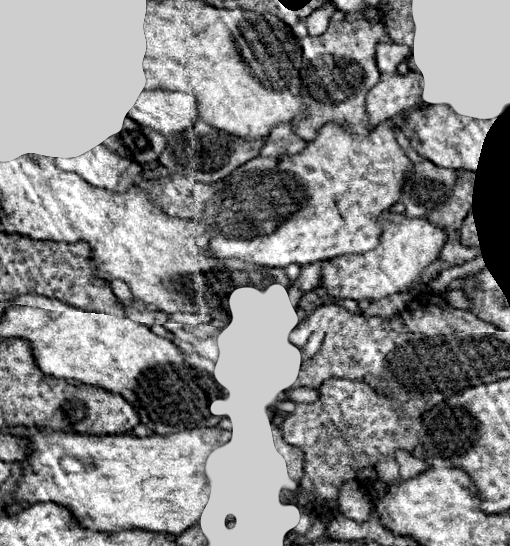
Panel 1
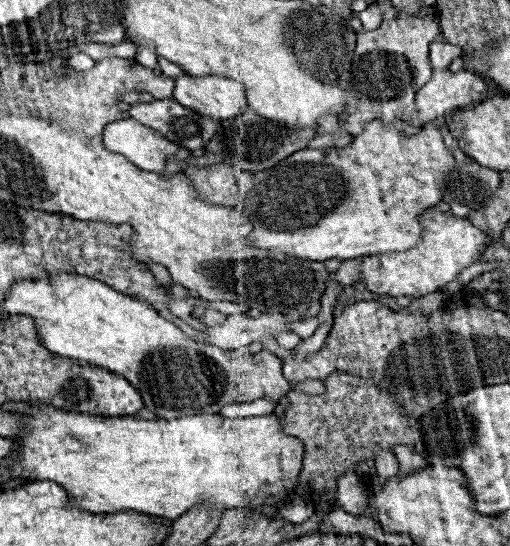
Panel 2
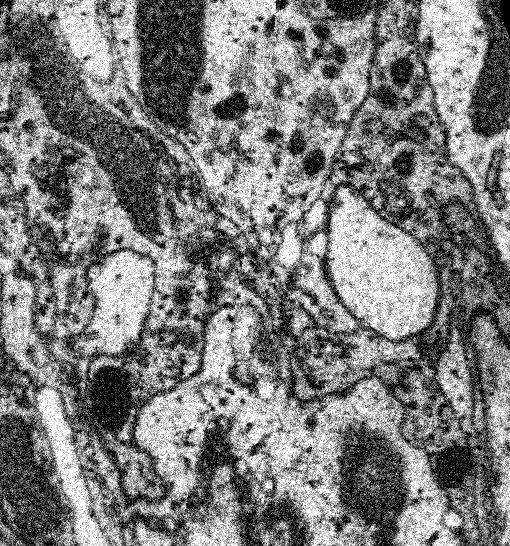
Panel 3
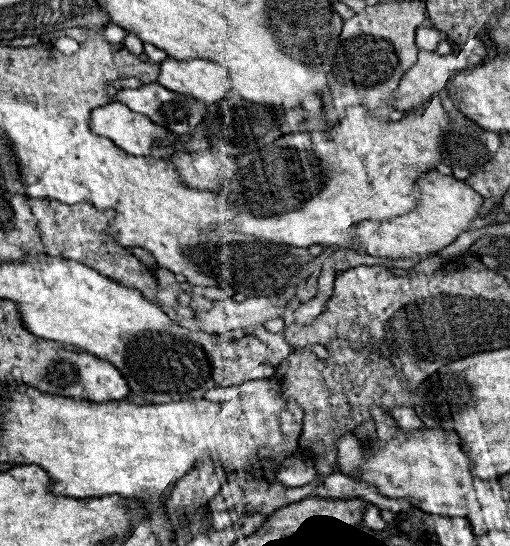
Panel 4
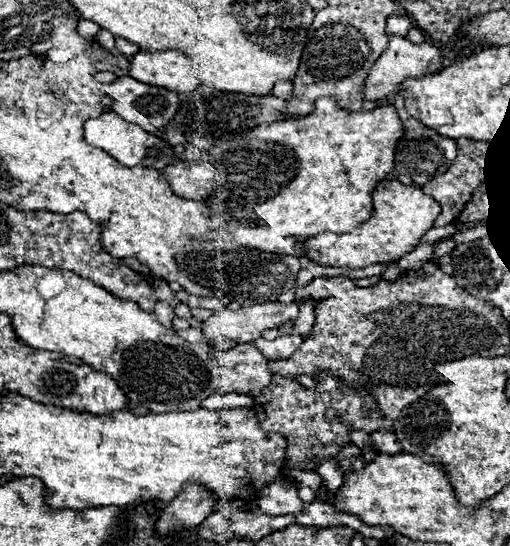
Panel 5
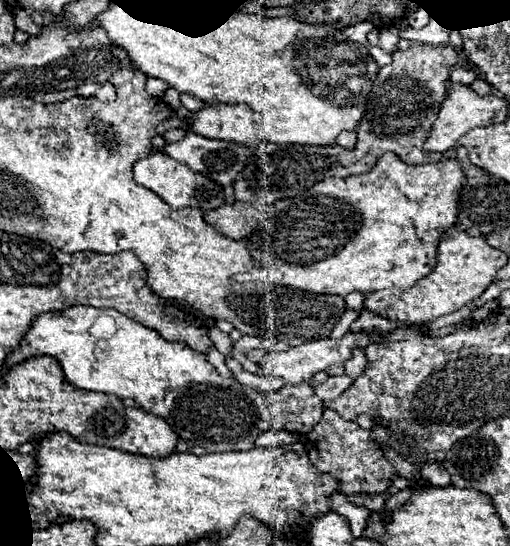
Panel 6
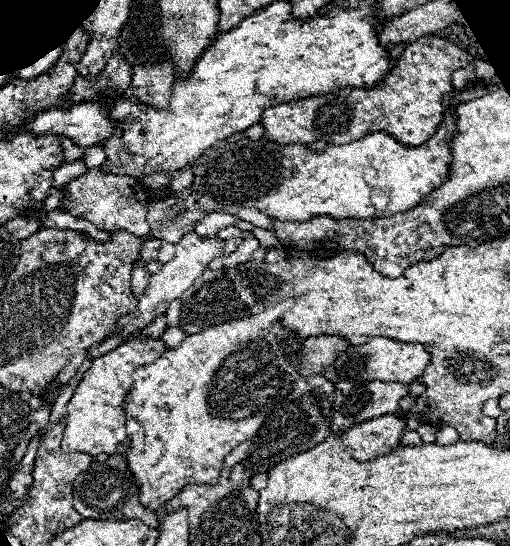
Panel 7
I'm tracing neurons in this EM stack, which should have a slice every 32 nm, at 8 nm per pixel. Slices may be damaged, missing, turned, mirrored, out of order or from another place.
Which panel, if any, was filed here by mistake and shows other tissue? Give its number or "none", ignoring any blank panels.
3

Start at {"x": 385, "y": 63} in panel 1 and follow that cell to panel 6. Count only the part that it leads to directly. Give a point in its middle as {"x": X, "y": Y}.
{"x": 461, "y": 76}

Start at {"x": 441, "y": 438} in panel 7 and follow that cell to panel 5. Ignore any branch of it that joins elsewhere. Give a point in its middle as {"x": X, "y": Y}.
{"x": 89, "y": 30}

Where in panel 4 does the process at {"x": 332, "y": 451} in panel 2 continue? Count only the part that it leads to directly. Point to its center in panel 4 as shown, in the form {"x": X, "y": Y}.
{"x": 336, "y": 394}

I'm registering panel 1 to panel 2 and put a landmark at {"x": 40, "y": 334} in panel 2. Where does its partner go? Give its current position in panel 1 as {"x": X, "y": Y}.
{"x": 34, "y": 356}

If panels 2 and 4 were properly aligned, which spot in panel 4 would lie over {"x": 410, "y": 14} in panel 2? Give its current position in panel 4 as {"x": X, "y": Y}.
{"x": 396, "y": 0}

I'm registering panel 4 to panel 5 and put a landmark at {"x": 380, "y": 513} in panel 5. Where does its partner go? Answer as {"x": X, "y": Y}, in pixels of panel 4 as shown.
{"x": 396, "y": 486}

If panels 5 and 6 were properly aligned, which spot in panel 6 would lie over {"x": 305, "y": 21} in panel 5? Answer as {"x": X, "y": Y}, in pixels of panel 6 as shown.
{"x": 370, "y": 75}

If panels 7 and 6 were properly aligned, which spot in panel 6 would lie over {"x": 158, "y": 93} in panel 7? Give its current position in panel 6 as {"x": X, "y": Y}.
{"x": 250, "y": 524}

